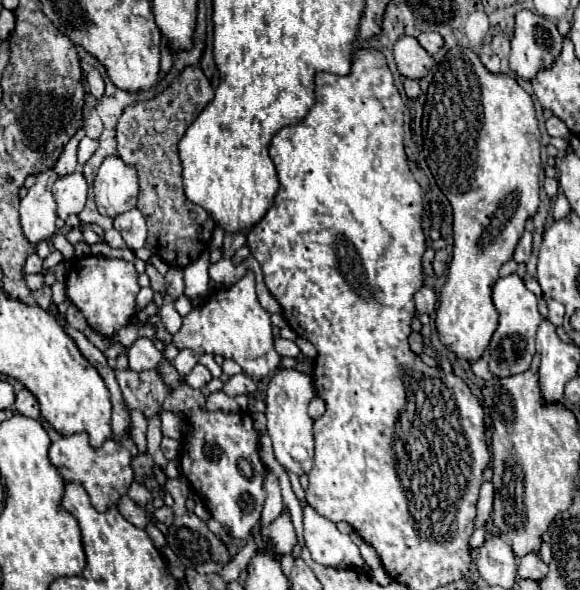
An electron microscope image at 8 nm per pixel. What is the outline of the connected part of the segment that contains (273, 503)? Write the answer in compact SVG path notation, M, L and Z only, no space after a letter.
M268 472L268 476L266 476L264 490L266 490L266 502L264 502L264 510L262 510L262 518L260 518L260 528L270 526L286 508L282 494L280 494L278 478L272 472Z

